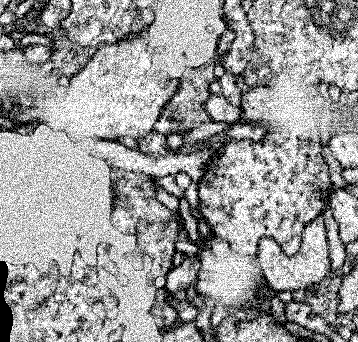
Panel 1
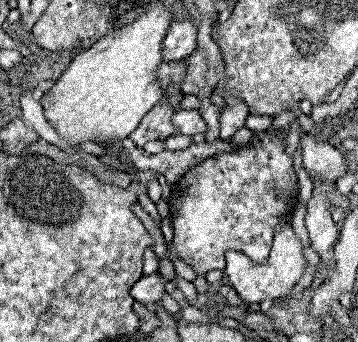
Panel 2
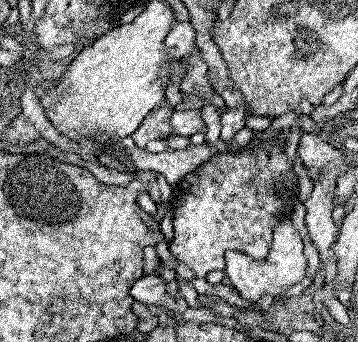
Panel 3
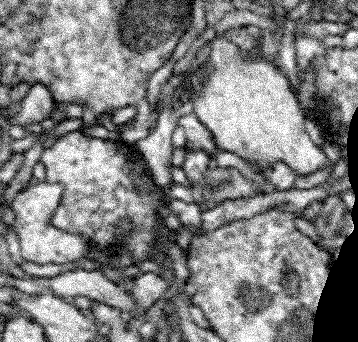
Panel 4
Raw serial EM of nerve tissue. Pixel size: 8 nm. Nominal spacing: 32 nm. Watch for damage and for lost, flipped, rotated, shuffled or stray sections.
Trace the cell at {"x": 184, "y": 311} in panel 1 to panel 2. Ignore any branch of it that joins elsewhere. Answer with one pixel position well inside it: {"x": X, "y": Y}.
{"x": 148, "y": 321}

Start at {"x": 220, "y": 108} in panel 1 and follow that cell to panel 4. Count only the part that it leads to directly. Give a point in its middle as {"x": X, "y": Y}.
{"x": 196, "y": 163}

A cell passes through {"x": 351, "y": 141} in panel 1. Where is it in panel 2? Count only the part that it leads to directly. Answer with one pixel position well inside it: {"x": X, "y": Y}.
{"x": 329, "y": 164}

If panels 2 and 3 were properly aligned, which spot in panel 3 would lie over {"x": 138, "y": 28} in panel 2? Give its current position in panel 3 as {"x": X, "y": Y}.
{"x": 138, "y": 28}

